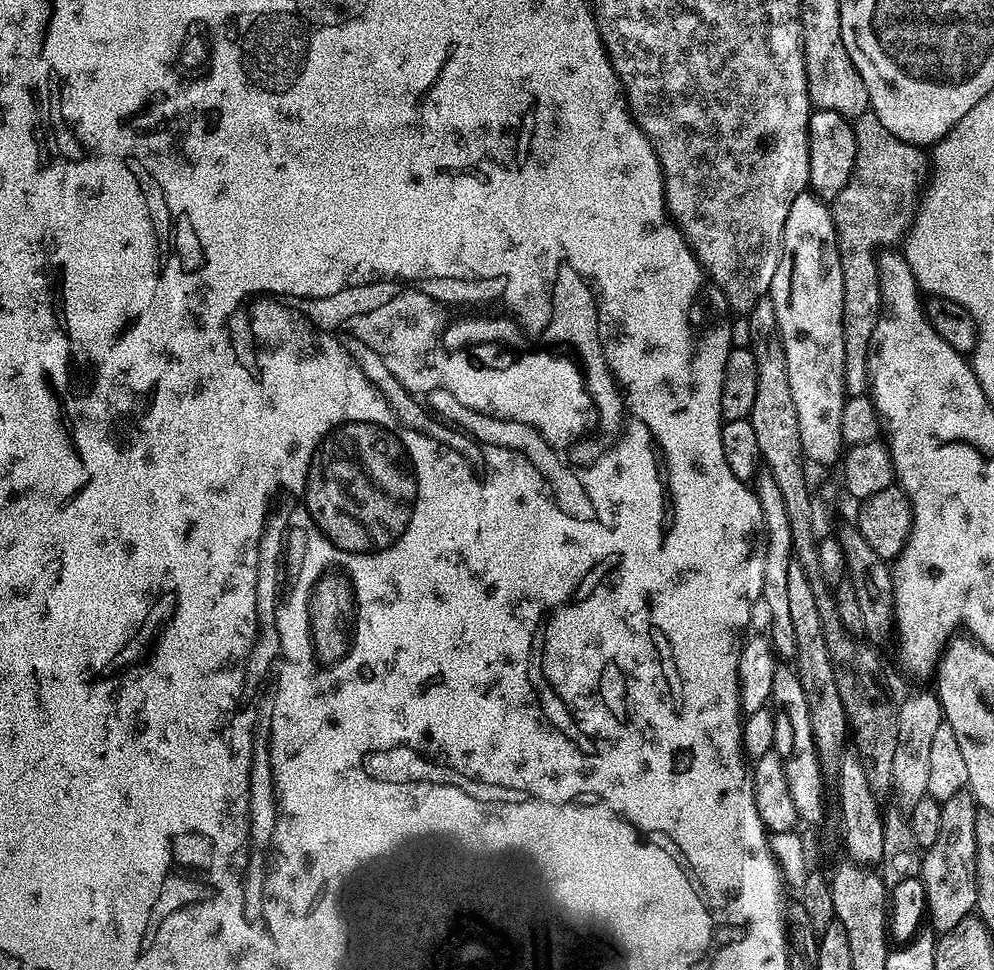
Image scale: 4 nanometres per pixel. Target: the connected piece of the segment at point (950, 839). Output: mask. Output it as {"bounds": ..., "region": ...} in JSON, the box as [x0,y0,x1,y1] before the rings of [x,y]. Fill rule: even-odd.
{"bounds":[919,790,978,933],"region":[[[965,790],[954,794],[954,798],[942,801],[942,830],[934,846],[924,852],[919,878],[924,881],[926,894],[926,914],[932,919],[937,933],[954,930],[958,922],[973,915],[976,907],[976,839],[974,838],[974,818],[978,811],[976,797]]]}

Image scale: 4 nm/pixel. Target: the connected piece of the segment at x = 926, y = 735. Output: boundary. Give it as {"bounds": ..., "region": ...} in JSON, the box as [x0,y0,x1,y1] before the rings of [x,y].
{"bounds":[892,691,944,809],"region":[[[935,691],[916,692],[909,700],[899,701],[898,744],[895,747],[892,792],[901,809],[913,808],[928,795],[930,782],[930,749],[938,726],[944,723],[944,711]]]}

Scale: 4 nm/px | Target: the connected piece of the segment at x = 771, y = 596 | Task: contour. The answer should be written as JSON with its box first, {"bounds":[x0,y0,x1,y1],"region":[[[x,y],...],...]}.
{"bounds":[754,470,798,662],"region":[[[764,470],[757,475],[754,481],[754,491],[758,502],[762,506],[764,519],[764,581],[762,582],[762,608],[769,612],[767,635],[772,641],[777,657],[792,662],[796,658],[798,638],[790,615],[789,605],[789,575],[790,566],[794,562],[792,554],[792,539],[790,538],[790,518],[786,518],[786,502],[782,502],[782,490],[774,482],[772,473]]]}

